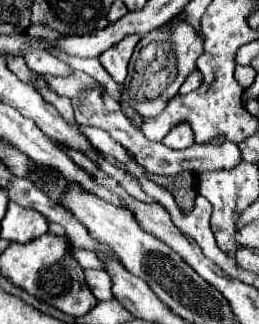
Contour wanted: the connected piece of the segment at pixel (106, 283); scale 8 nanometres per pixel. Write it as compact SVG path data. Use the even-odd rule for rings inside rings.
M84 269L84 275L86 275L86 283L90 287L90 291L94 293L96 299L112 299L112 293L110 293L110 277L106 271L98 271L98 269Z

